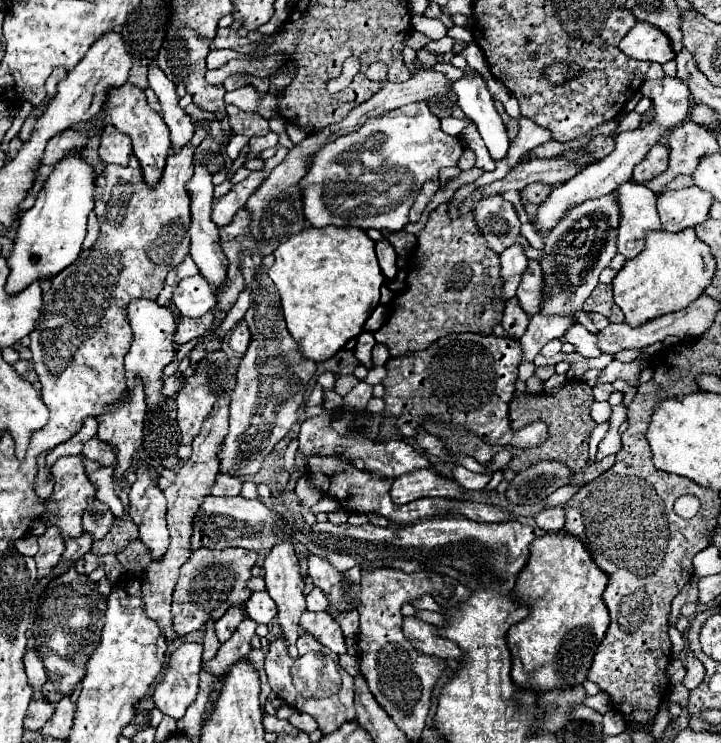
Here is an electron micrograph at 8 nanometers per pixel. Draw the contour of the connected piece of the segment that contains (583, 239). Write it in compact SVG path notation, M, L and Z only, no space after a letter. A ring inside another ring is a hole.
M606 194L594 200L572 206L562 222L544 238L544 286L546 298L542 300L542 314L576 314L598 284L600 272L618 254L616 236L620 224L620 206L616 194Z

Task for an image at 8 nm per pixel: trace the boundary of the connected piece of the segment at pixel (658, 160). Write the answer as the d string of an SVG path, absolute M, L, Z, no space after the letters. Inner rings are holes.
M656 144L646 154L646 158L634 168L634 178L632 180L642 184L642 182L662 174L666 170L666 166L668 166L668 154L670 154L670 148L666 144Z

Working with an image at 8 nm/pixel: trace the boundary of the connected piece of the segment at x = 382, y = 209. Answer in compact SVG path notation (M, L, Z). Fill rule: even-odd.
M426 102L400 106L380 116L378 120L370 118L356 132L340 136L336 142L322 146L318 154L314 154L308 174L298 182L302 190L304 218L316 228L332 224L332 226L354 226L362 230L386 228L390 232L400 232L410 222L408 210L414 204L414 198L418 196L422 182L426 182L426 178L438 178L440 168L456 166L462 150L464 150L462 140L456 136L448 136L440 130L440 120L430 112L430 108L426 108ZM354 162L362 164L362 174L358 176L354 176Z

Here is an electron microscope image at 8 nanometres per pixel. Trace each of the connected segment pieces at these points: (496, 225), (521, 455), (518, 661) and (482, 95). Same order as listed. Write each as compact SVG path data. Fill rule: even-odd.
M502 196L480 200L474 214L478 228L496 254L502 254L520 236L520 220L516 216L516 210Z
M566 382L558 392L554 394L522 394L514 396L514 400L508 406L510 414L510 426L512 430L520 430L528 426L530 422L544 422L548 426L548 438L528 450L514 450L514 460L508 468L520 472L526 466L532 466L540 460L560 460L570 466L572 472L580 472L588 466L588 440L592 430L598 426L590 416L590 404L594 402L592 388L586 382Z
M564 530L546 532L530 544L530 558L518 574L514 598L532 612L508 630L512 680L544 694L556 686L576 686L586 680L590 662L608 628L608 608L602 592L608 576L596 566L586 546Z
M468 68L464 78L456 80L452 88L458 94L458 106L462 112L478 126L478 132L484 138L490 156L494 160L506 158L510 140L504 122L494 108L494 100L486 88L486 82Z

